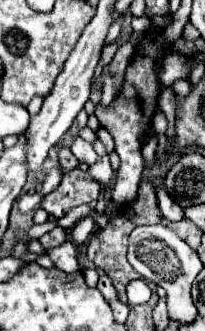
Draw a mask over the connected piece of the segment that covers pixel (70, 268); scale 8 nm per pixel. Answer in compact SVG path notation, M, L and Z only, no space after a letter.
M66 240L64 244L52 248L52 250L48 252L48 256L54 260L54 264L56 264L58 270L68 272L68 274L72 274L72 272L82 272L82 268L84 268L84 266L80 264L80 260L78 260L78 246L76 246L72 240Z

